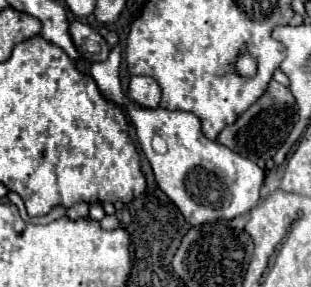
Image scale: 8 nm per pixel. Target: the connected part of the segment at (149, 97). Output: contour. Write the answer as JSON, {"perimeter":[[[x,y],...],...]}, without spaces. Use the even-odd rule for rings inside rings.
{"perimeter":[[[132,76],[128,94],[142,108],[158,108],[160,106],[160,86],[154,82],[154,78]]]}

